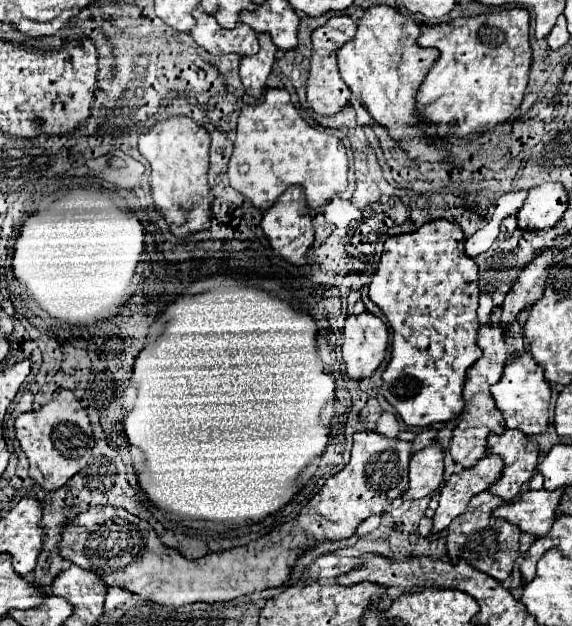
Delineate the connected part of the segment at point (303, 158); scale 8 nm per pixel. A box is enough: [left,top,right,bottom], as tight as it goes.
[229,88,347,214]

